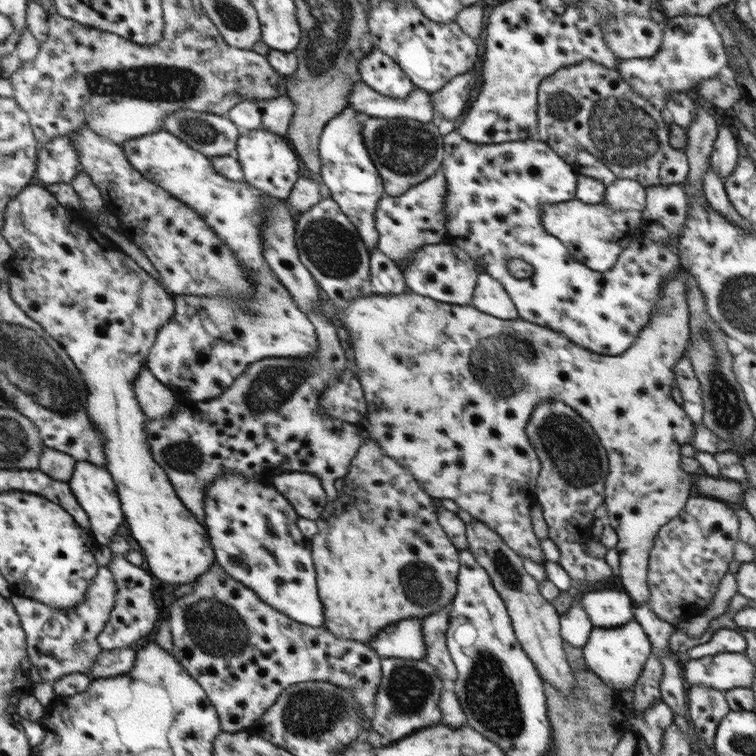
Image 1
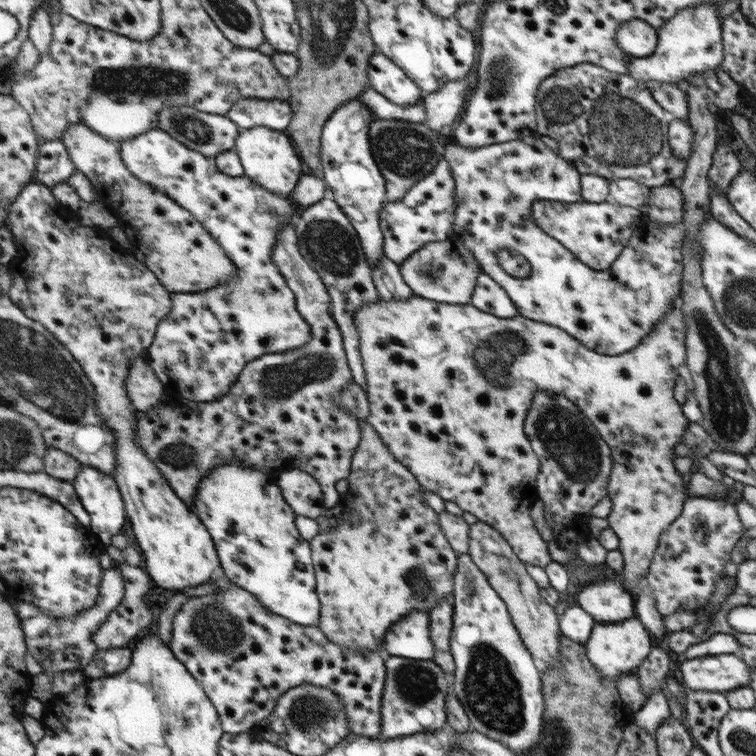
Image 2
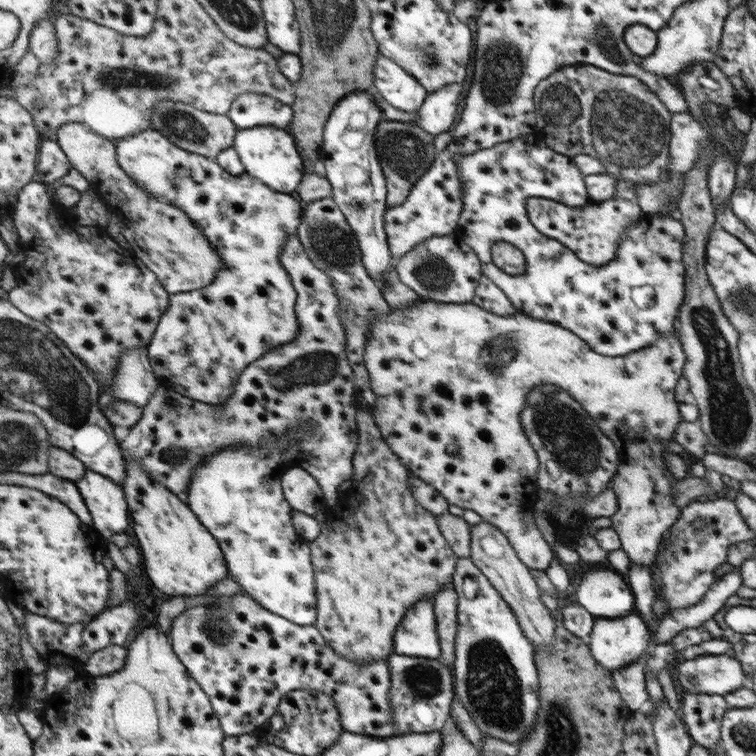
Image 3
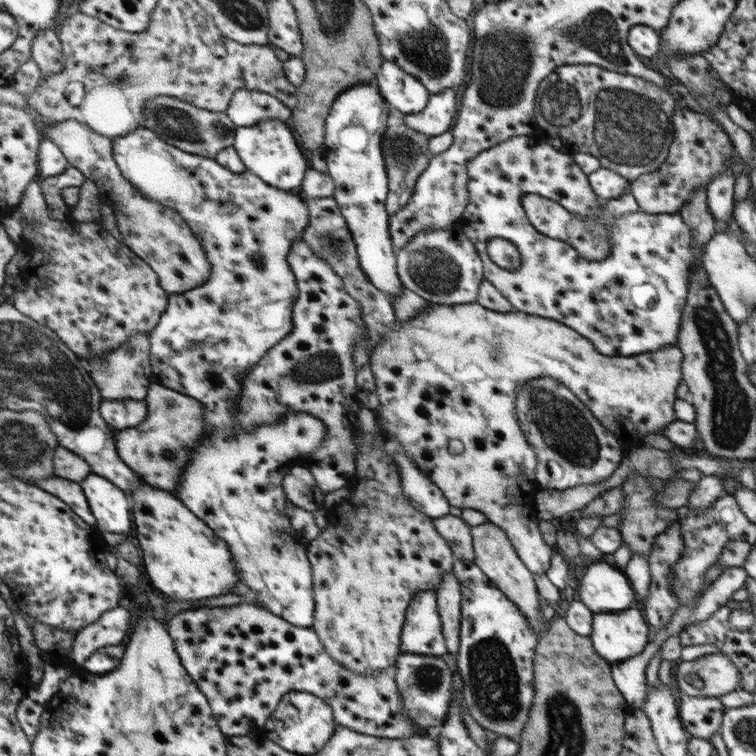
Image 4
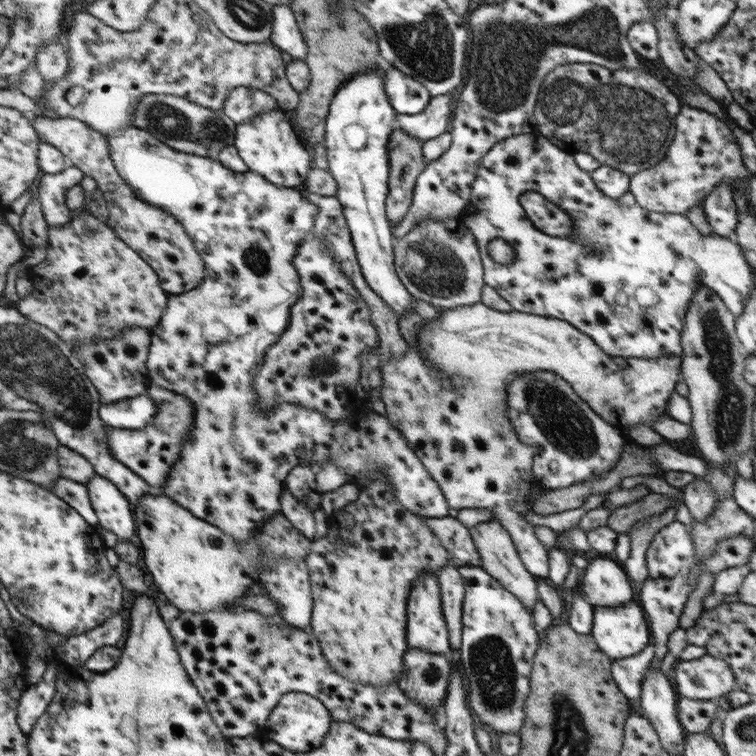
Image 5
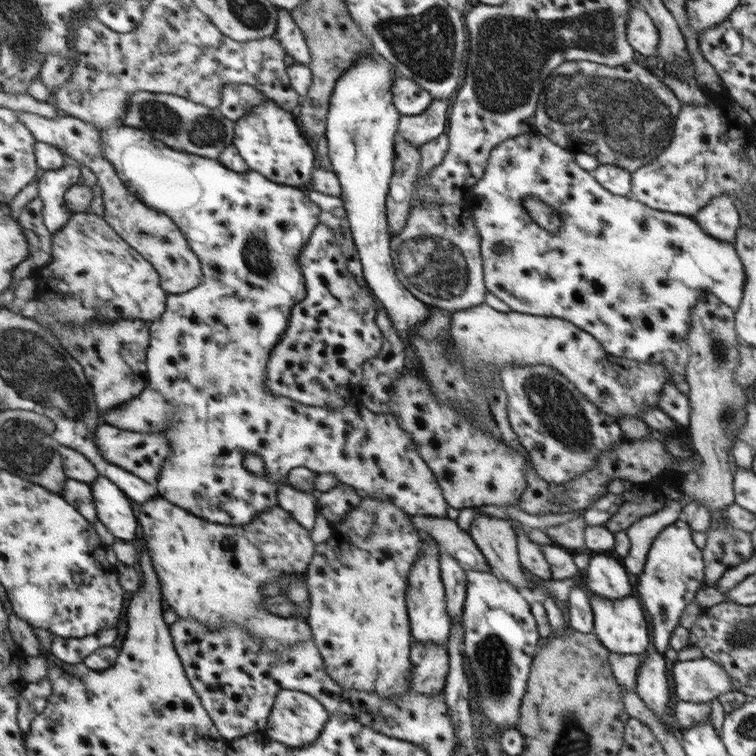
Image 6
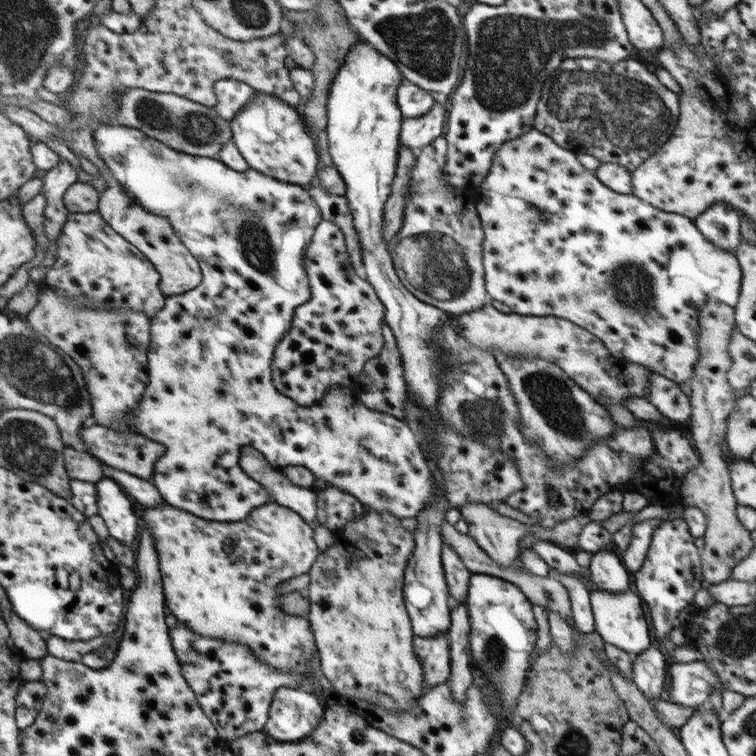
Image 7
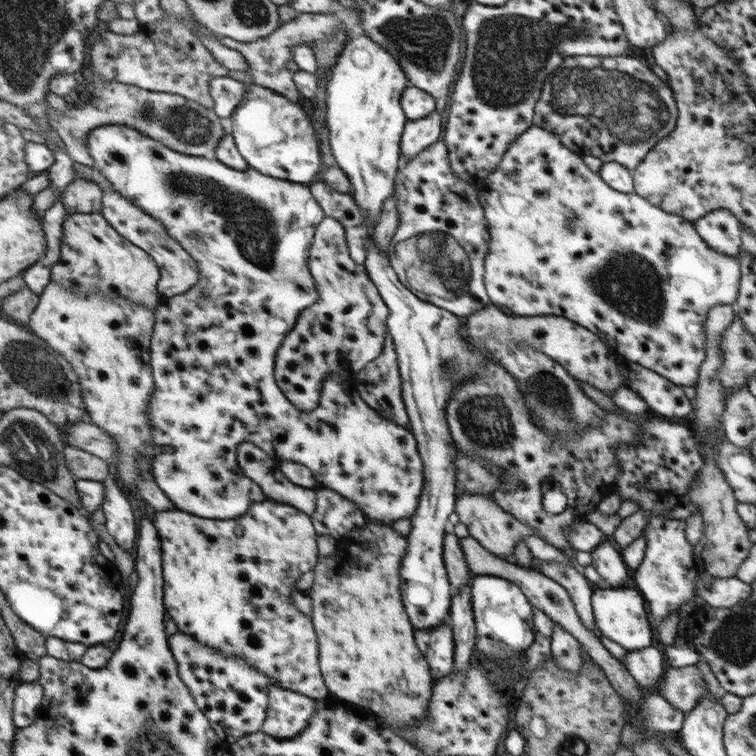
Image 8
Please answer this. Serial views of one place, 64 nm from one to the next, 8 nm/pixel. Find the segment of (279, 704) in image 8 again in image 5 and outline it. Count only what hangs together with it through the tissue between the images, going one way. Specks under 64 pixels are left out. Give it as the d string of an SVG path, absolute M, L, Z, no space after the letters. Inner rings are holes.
M290 692L290 696L282 700L282 708L273 709L274 716L270 716L270 724L265 726L267 738L282 745L282 748L289 749L290 752L308 752L312 748L318 748L330 732L333 717L329 708L317 697L305 692Z

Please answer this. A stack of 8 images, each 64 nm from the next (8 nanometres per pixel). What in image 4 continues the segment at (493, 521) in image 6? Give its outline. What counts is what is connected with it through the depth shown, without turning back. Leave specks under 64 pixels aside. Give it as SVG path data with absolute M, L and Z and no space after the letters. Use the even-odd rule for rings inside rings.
M487 521L471 529L473 536L474 560L485 572L486 576L490 576L490 580L494 580L494 584L498 584L498 588L502 588L502 592L506 594L518 606L518 610L522 612L524 619L530 630L542 638L548 630L552 622L545 622L540 612L540 595L536 592L536 584L534 579L536 576L526 568L525 563L517 554L509 536L498 525Z

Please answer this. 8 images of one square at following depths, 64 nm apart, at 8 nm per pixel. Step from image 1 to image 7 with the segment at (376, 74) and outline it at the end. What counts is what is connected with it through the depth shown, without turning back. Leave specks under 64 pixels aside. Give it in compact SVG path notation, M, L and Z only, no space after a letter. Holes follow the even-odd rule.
M404 80L398 87L397 104L404 113L404 118L425 115L434 106L434 97L426 89Z

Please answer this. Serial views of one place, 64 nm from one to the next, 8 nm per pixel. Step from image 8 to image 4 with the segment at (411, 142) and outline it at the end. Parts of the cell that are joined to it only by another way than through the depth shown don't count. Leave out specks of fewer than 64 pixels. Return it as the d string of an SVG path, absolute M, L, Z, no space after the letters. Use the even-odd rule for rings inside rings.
M446 89L436 94L430 94L429 102L422 112L405 115L401 122L426 137L436 137L451 130L456 118L458 96L456 90Z

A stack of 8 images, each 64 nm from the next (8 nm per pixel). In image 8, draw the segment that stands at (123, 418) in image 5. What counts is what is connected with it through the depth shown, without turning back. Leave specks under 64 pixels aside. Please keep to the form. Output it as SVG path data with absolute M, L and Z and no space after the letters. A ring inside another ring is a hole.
M119 124L106 125L96 128L89 135L89 152L98 161L100 171L113 184L113 189L118 191L124 198L133 201L138 208L145 210L151 217L157 217L165 225L170 236L178 240L186 251L190 252L198 263L200 269L200 280L190 290L180 295L163 297L162 303L155 309L157 322L154 323L154 333L152 333L150 357L151 370L154 382L154 391L149 399L147 408L147 418L152 426L154 434L154 444L166 445L172 448L168 453L160 453L154 458L153 470L150 472L152 481L162 489L162 492L174 502L176 509L199 516L200 518L214 520L232 520L244 516L250 504L267 500L267 496L260 487L246 477L240 464L237 462L238 444L242 442L252 442L260 450L264 450L268 456L275 457L278 462L296 462L304 464L313 473L319 483L319 487L332 489L338 494L354 501L367 520L384 521L393 523L400 519L411 519L420 506L421 496L426 488L426 468L424 457L418 454L417 440L410 428L402 427L398 423L378 416L370 406L366 406L358 392L352 392L350 385L342 381L341 377L329 377L322 388L326 388L326 396L322 396L322 408L314 408L312 412L300 412L290 404L282 392L278 390L278 385L274 382L274 356L276 350L280 348L284 336L294 328L296 316L300 314L302 308L318 302L318 294L314 288L314 278L308 270L308 250L310 250L316 227L325 217L325 211L321 208L320 202L313 196L312 189L302 184L290 184L286 180L276 180L272 176L264 176L258 170L244 170L228 168L218 160L206 160L202 156L186 156L180 152L174 152L171 148L160 141L153 140L138 129Z

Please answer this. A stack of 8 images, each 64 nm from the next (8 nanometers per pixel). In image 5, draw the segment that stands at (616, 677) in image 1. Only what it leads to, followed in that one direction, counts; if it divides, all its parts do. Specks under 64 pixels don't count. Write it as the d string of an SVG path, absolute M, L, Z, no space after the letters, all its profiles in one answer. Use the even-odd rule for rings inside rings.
M636 602L620 608L594 606L591 635L612 661L634 656L650 642L644 612Z

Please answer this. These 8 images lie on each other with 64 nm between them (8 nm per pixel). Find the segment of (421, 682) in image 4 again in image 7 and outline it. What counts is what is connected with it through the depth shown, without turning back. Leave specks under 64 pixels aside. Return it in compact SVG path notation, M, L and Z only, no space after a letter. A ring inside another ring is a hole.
M449 632L438 636L416 636L416 652L422 662L425 673L424 688L426 691L434 686L446 683L453 672L452 649L448 640Z

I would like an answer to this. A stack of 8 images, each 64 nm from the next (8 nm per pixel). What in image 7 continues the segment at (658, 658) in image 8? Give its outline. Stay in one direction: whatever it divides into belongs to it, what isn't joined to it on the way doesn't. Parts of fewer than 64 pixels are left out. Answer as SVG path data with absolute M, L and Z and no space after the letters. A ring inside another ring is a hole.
M657 646L633 656L632 678L651 704L662 700L666 694L666 658Z

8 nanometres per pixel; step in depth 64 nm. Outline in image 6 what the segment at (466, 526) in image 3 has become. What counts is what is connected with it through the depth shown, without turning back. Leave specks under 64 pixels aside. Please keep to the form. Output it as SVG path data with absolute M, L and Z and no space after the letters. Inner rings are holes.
M424 515L410 516L410 519L412 519L416 529L429 533L438 542L441 552L448 552L450 556L454 556L454 560L458 560L458 564L465 571L492 572L490 564L486 562L484 554L480 552L470 533L460 528L456 520L447 516L431 517Z

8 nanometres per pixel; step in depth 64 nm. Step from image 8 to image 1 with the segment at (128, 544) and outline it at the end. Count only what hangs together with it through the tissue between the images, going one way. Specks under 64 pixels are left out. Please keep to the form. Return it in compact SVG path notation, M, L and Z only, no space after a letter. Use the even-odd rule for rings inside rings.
M78 461L73 480L70 480L69 484L87 510L92 520L92 531L97 540L102 546L110 544L112 538L118 534L118 524L124 522L120 500L118 500L118 486L113 475L102 465L94 464L92 461Z

